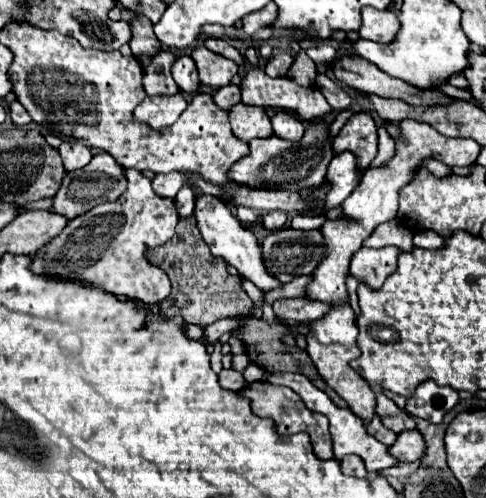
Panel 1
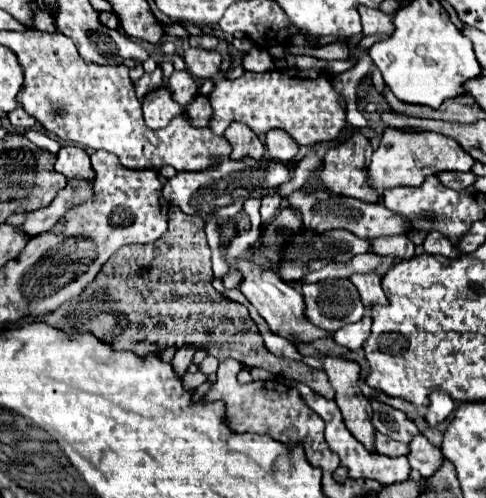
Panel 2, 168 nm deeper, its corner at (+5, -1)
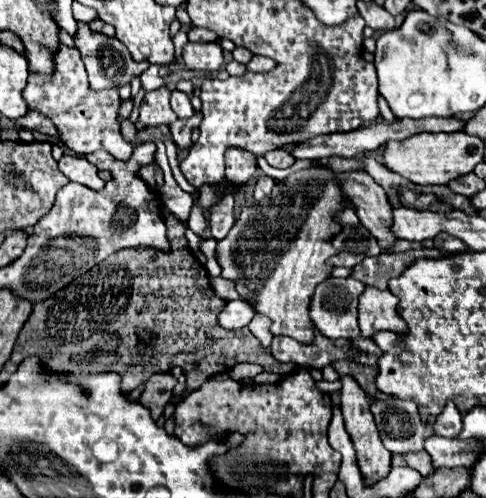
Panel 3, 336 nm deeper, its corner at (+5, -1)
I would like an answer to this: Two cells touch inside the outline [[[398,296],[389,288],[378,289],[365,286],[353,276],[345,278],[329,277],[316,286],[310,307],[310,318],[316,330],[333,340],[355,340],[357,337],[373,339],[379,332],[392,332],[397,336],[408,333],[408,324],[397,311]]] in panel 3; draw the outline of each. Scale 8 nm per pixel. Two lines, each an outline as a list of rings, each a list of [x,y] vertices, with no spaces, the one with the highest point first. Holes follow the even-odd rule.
[[[329,277],[316,286],[310,307],[310,318],[314,321],[316,330],[324,337],[333,340],[355,340],[361,336],[357,321],[357,302],[365,285],[354,279]]]
[[[365,286],[357,302],[357,321],[362,337],[373,339],[379,332],[392,332],[397,336],[405,336],[408,333],[408,324],[400,317],[397,311],[398,296],[392,294],[389,288],[378,289],[375,286]]]

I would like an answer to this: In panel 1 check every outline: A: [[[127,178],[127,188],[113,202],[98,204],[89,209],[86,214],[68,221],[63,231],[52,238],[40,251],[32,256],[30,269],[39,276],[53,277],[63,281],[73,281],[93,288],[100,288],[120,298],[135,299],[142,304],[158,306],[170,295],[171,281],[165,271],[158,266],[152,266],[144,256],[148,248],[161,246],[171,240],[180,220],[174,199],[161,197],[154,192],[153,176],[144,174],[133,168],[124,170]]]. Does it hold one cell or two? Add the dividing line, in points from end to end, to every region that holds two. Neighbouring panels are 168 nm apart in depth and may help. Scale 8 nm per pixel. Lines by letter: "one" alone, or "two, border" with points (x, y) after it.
A: one

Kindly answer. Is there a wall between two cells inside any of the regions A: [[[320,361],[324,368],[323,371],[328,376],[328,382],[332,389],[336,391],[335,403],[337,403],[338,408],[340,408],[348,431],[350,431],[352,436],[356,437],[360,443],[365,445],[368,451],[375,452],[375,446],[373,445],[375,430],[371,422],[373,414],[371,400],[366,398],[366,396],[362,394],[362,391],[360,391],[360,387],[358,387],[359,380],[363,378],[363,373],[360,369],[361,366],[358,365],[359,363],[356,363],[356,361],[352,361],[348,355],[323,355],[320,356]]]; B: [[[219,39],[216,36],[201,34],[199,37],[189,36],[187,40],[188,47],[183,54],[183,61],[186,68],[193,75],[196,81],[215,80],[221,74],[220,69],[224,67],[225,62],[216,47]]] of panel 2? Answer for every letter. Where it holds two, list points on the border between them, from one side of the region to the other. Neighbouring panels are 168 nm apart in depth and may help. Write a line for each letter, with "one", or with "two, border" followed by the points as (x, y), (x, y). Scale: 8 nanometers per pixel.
A: one
B: two, border (188, 46), (202, 48), (215, 50)

